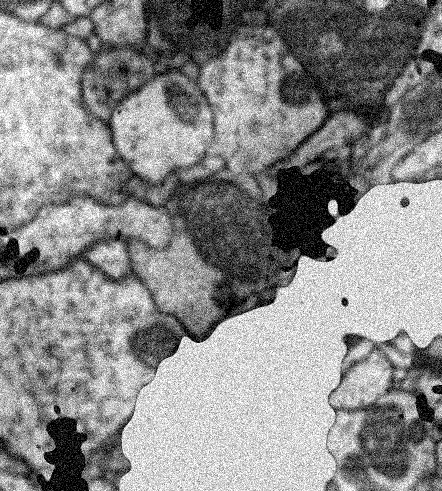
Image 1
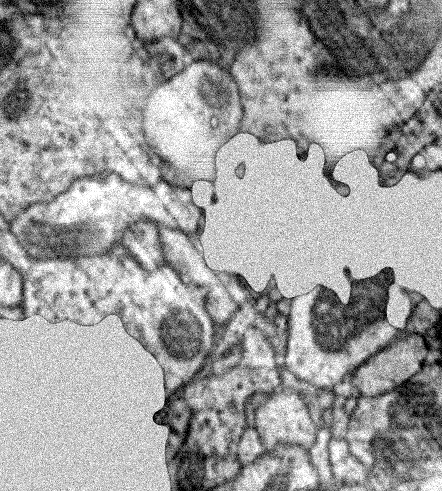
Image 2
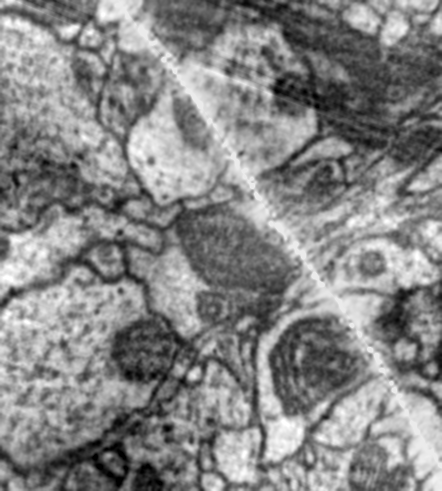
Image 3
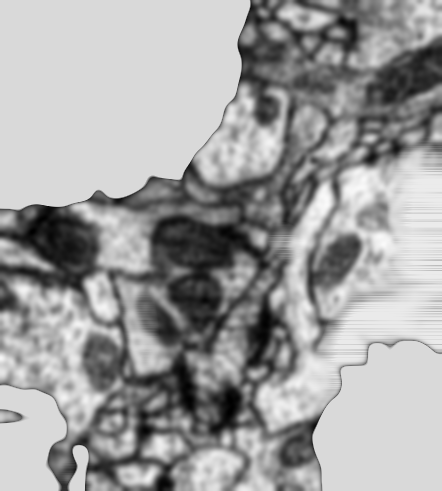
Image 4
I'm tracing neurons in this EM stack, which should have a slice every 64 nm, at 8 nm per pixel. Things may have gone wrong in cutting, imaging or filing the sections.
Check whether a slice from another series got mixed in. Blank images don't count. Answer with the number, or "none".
none

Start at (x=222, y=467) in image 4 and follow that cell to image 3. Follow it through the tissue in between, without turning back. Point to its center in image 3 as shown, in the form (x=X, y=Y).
(x=237, y=453)

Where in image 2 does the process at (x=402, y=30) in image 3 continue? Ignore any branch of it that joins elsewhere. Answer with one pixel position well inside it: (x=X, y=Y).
(x=399, y=4)

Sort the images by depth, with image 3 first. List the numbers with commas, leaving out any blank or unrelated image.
3, 1, 2, 4

